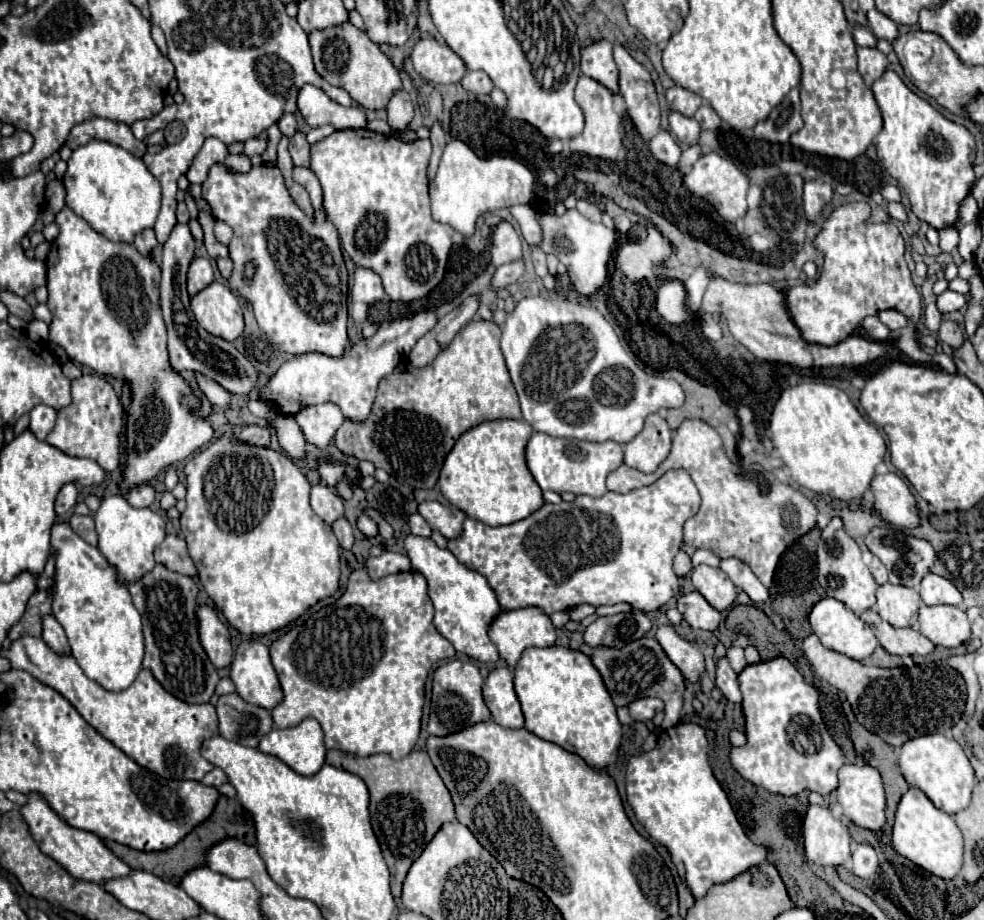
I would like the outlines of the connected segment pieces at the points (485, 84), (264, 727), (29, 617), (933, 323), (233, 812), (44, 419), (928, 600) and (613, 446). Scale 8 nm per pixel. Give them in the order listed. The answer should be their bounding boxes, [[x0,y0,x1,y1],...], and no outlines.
[[461,72,495,94],[217,692,273,746],[9,594,49,640],[925,302,941,332],[103,796,255,884],[29,404,57,440],[919,574,963,606],[525,432,623,496]]

